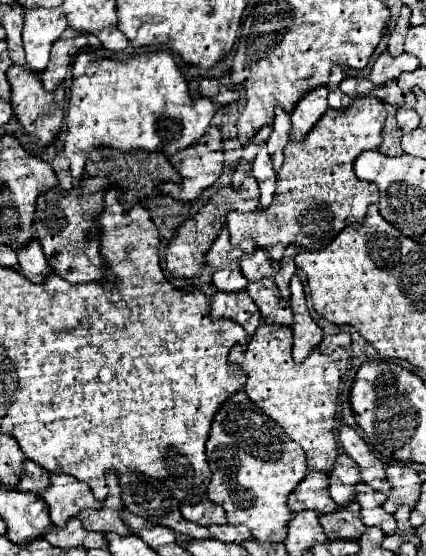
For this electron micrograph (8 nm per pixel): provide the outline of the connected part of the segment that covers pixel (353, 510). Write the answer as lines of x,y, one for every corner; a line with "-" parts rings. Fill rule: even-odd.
356,501
338,507
330,515
320,515
320,525
328,539
358,539
366,527
360,521
360,505

